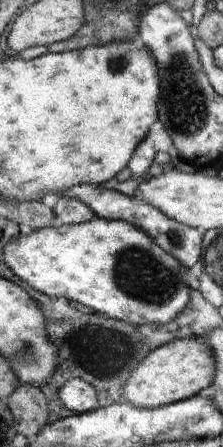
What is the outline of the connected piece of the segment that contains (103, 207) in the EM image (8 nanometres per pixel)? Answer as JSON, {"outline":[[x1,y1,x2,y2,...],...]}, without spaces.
{"outline":[[79,185,61,193,47,193,41,198,41,202,51,209,57,199,63,195,82,200,99,218,127,221,133,223,133,226,140,227,146,235,149,235,165,252,172,254,188,270,201,258,203,236,199,234,199,229,177,222,176,219,170,219,157,207,146,203,143,198,130,197,102,186]]}

